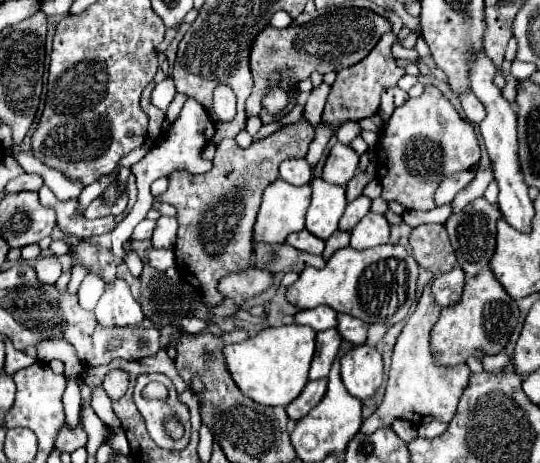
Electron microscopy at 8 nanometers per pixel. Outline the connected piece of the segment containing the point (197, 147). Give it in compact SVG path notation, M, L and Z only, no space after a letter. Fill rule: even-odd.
M187 99L187 103L185 103L181 115L177 117L177 121L175 121L167 131L163 131L163 133L155 139L151 151L149 151L139 163L133 165L133 175L135 175L135 179L137 179L139 195L137 195L137 201L135 201L131 213L111 231L111 237L113 237L115 241L117 241L117 239L123 239L123 241L131 239L131 233L133 233L135 225L145 219L147 211L149 211L151 205L153 205L151 183L153 183L155 179L165 177L165 175L169 175L171 171L177 171L177 169L185 169L185 171L189 171L189 173L205 173L205 171L211 169L211 161L205 161L205 159L201 157L201 153L203 153L205 145L213 139L213 133L215 133L215 125L213 125L209 113L205 111L205 107L203 107L199 101L195 101L195 99Z

